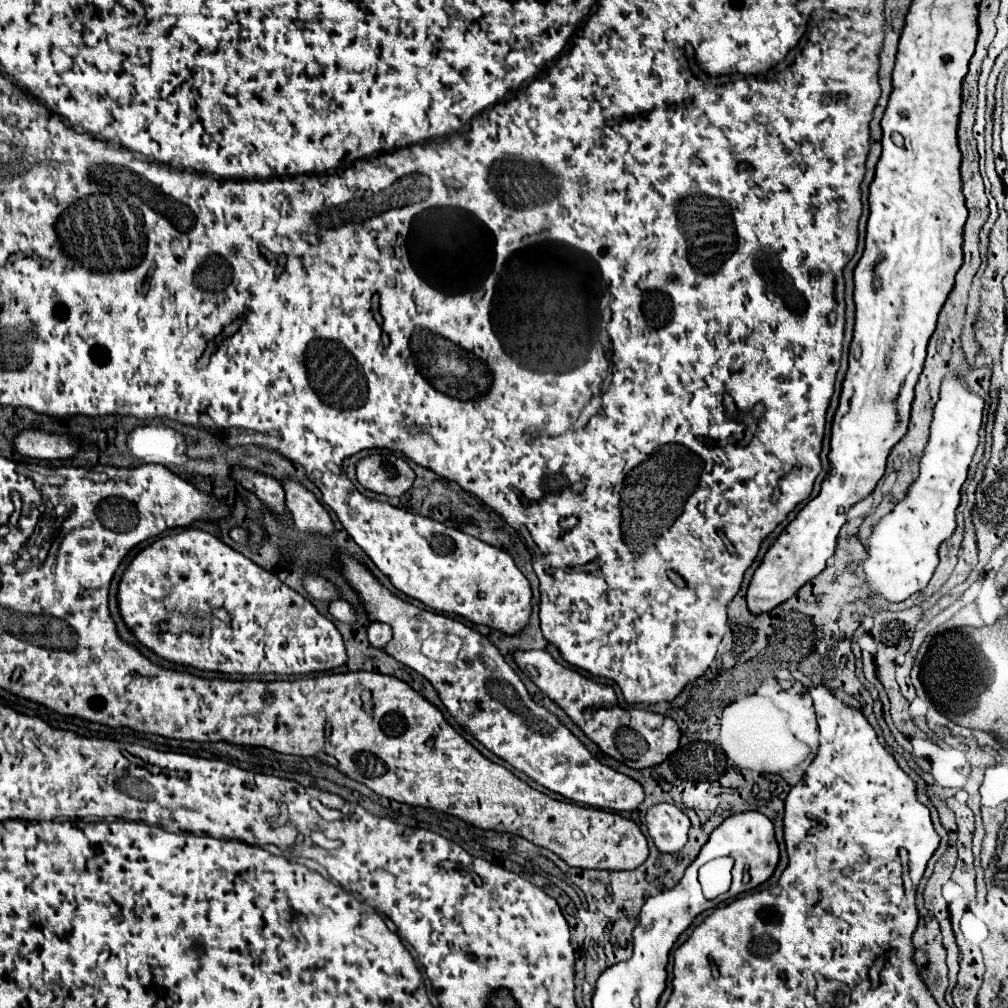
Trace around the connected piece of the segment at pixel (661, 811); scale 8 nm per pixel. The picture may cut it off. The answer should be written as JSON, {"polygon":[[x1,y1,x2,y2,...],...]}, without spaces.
{"polygon":[[659,803,648,809,646,823,649,835,659,852,677,852,687,842,690,820,669,803]]}

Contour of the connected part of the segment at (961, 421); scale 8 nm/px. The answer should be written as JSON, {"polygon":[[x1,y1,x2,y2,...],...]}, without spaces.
{"polygon":[[957,372,943,378,929,442,919,462,919,476,909,486,907,496,873,526,867,540,867,560,863,562,863,586,849,594,849,602,877,596,887,602,903,602,927,586,939,564,939,544,949,540,957,528,955,514,961,504,959,492,967,480,969,464,979,444,983,406,985,400,971,388,965,388]]}

